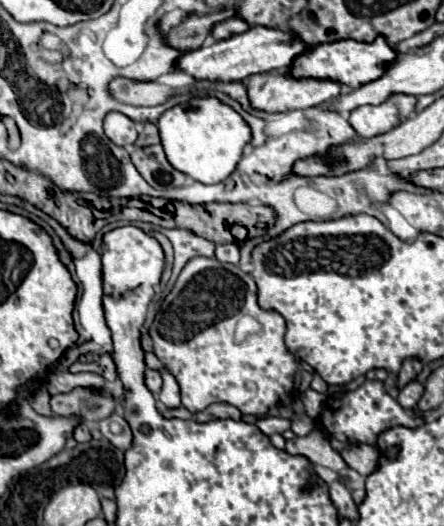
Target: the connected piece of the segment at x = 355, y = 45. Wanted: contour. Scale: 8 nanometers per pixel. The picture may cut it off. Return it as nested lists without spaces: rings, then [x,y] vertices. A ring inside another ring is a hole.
[[[377,36],[373,42],[357,42],[357,40],[335,40],[329,44],[317,44],[301,54],[293,68],[291,76],[305,76],[305,78],[321,78],[321,80],[337,80],[341,84],[349,84],[351,88],[359,88],[371,80],[377,80],[385,74],[385,68],[399,58],[399,52],[383,38]]]

